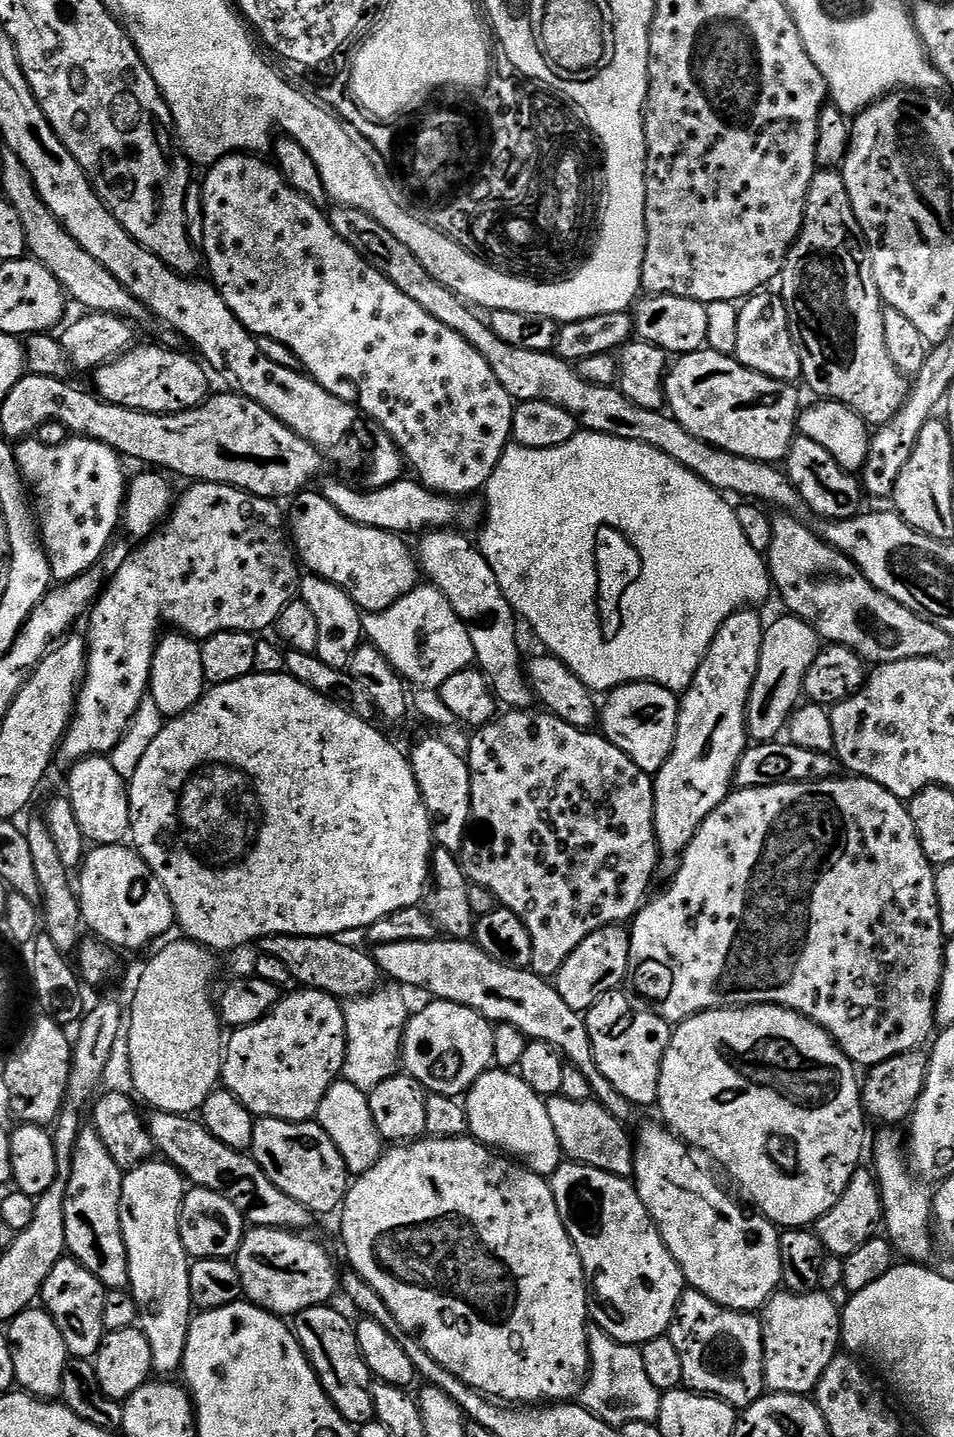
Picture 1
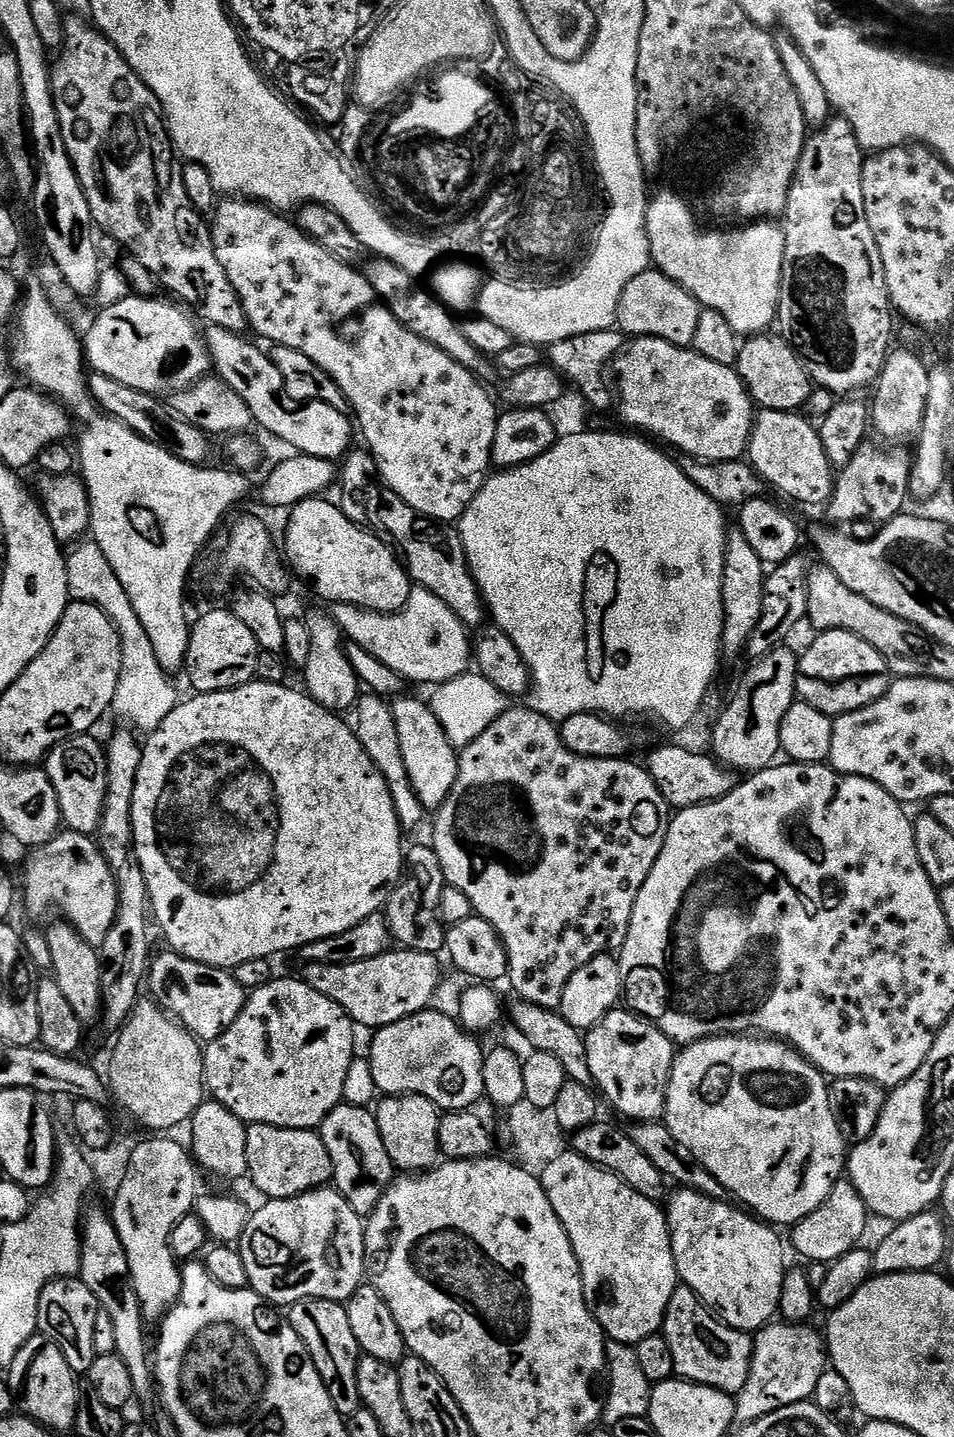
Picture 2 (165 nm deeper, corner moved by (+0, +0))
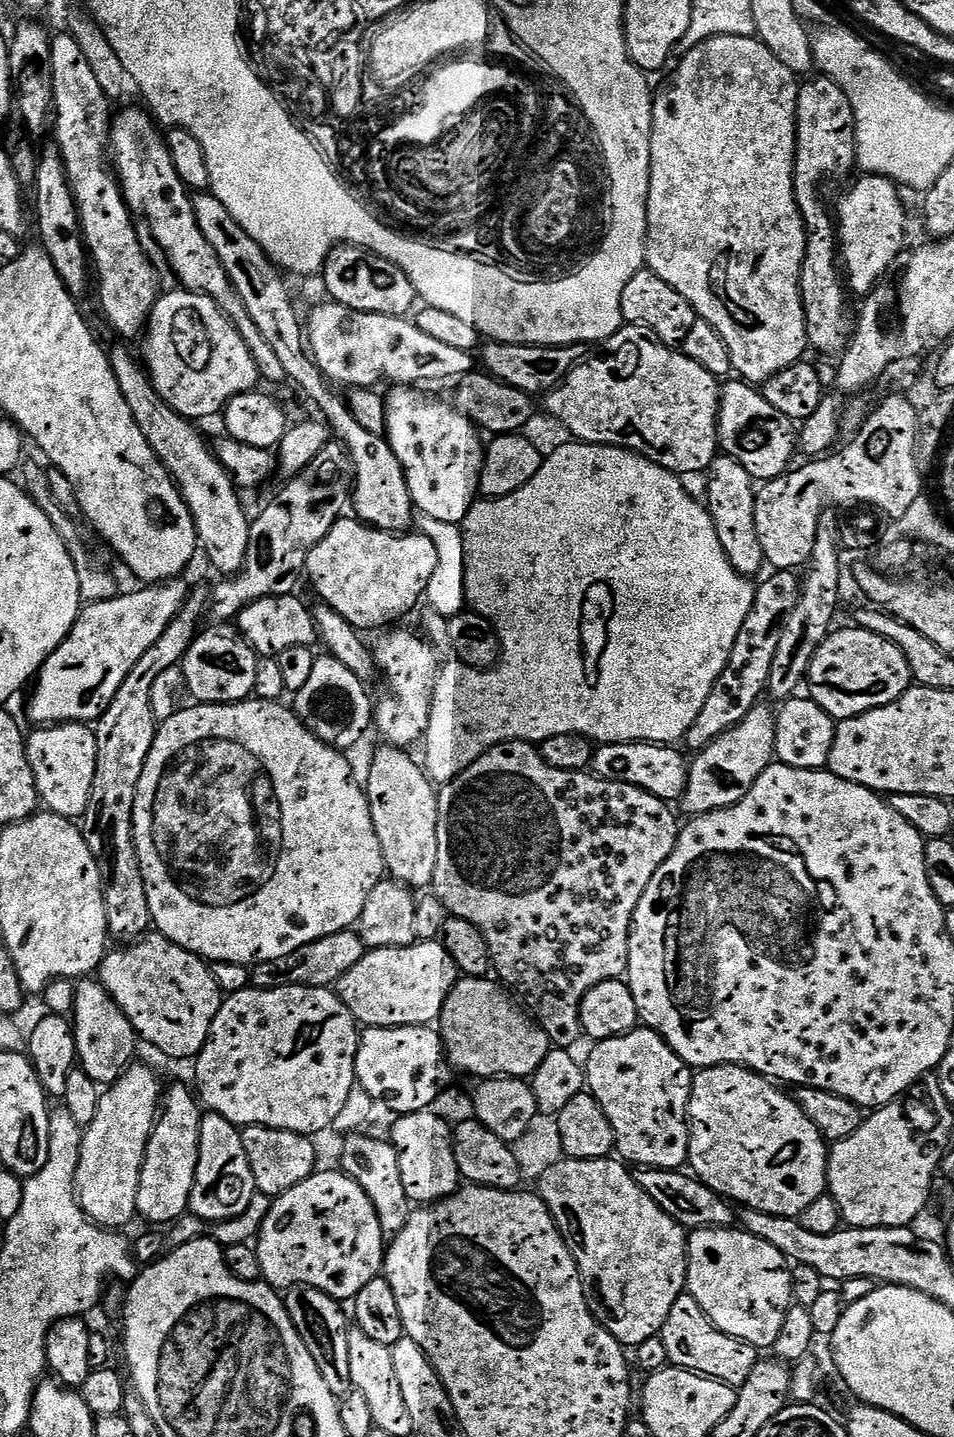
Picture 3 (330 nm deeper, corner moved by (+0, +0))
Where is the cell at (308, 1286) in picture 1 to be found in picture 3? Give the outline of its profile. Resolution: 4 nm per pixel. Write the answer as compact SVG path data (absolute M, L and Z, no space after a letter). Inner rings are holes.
M317 1170L306 1182L298 1182L281 1196L275 1197L259 1230L254 1247L258 1254L261 1277L277 1290L306 1287L322 1290L341 1302L355 1300L358 1290L366 1282L381 1275L386 1251L386 1233L378 1222L378 1216L366 1190L347 1176L343 1170L323 1172Z

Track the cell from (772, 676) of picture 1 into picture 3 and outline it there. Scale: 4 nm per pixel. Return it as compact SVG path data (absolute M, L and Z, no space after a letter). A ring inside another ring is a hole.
M761 702L730 730L726 730L710 746L691 761L688 785L684 791L682 807L689 817L701 816L714 810L732 808L758 782L758 778L774 763L776 754L776 712L773 705Z

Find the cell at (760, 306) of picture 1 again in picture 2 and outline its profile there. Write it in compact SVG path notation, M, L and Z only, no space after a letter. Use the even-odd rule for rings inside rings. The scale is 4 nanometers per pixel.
M761 334L747 337L740 345L740 361L735 369L744 379L753 405L769 412L799 413L808 403L814 385L806 366L783 335Z

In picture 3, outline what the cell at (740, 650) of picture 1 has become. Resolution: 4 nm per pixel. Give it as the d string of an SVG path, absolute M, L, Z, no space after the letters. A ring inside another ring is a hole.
M720 454L708 467L706 479L708 479L706 507L708 513L712 515L714 530L718 530L718 542L722 542L722 550L726 550L730 566L734 566L734 570L738 570L740 576L759 577L765 571L763 568L766 568L766 561L762 542L758 542L757 489L754 487L752 475L746 470L746 466L742 466L742 462L738 462L733 456Z

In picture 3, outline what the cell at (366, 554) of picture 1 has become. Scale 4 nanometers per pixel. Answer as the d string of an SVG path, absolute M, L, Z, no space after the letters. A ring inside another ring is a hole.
M355 518L337 519L326 538L310 550L307 583L309 580L319 599L338 610L350 626L361 630L387 629L403 621L400 619L425 599L430 578L434 578L434 566L438 566L434 542L427 534L412 535L384 532Z

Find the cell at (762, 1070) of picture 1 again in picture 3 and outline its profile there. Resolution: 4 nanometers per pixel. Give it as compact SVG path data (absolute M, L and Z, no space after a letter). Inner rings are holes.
M733 1064L699 1069L692 1077L688 1103L688 1164L696 1179L712 1192L721 1191L720 1168L728 1172L726 1196L737 1205L751 1206L775 1216L798 1218L816 1196L825 1195L830 1144L818 1126L806 1118L800 1103L783 1091L787 1092L767 1077Z

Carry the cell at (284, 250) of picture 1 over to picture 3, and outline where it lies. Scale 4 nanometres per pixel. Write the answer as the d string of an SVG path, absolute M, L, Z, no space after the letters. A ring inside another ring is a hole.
M392 386L386 392L386 436L404 471L412 507L420 516L463 525L478 496L485 441L467 416L447 399L427 396L416 386Z

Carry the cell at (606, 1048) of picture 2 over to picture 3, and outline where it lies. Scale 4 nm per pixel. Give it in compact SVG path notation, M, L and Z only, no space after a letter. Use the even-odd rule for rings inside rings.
M637 1026L632 1031L621 1036L593 1043L591 1047L592 1053L588 1056L588 1062L586 1061L586 1088L587 1091L592 1093L592 1097L602 1106L602 1110L606 1110L606 1118L610 1118L610 1126L616 1135L615 1151L617 1153L621 1152L619 1155L632 1166L683 1169L688 1164L688 1103L690 1102L690 1094L692 1093L693 1069L689 1068L685 1060L678 1058L678 1054L674 1054L672 1047L659 1034L652 1031L651 1028L643 1026Z

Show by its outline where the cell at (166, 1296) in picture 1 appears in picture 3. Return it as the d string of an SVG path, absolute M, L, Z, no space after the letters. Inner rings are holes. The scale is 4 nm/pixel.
M176 1084L165 1091L162 1107L146 1146L144 1161L140 1167L137 1213L145 1216L152 1226L168 1226L189 1211L188 1199L194 1186L198 1150L200 1149L201 1105L191 1087Z

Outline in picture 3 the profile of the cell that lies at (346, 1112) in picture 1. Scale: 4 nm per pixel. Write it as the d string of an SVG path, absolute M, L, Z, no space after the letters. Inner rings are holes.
M348 1134L343 1137L344 1149L340 1152L339 1167L347 1176L354 1178L362 1190L366 1190L382 1230L386 1234L395 1234L406 1226L410 1211L410 1201L402 1186L402 1174L398 1174L398 1154L387 1139L375 1140L372 1136L364 1135L368 1134Z

